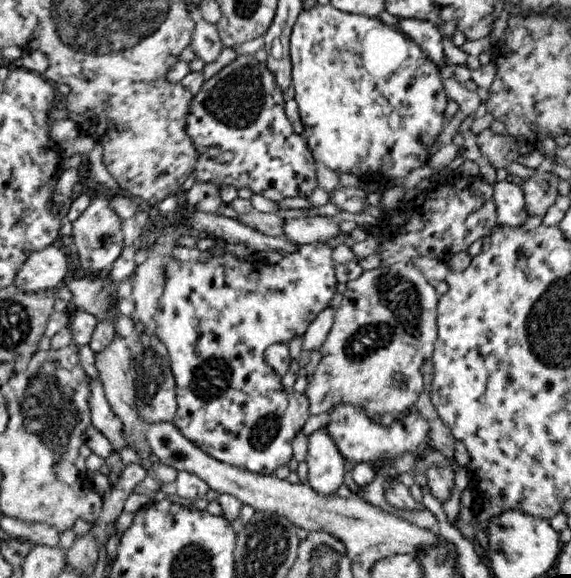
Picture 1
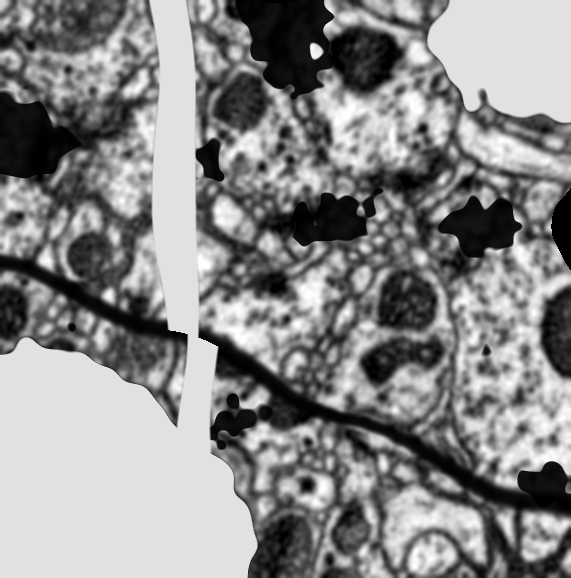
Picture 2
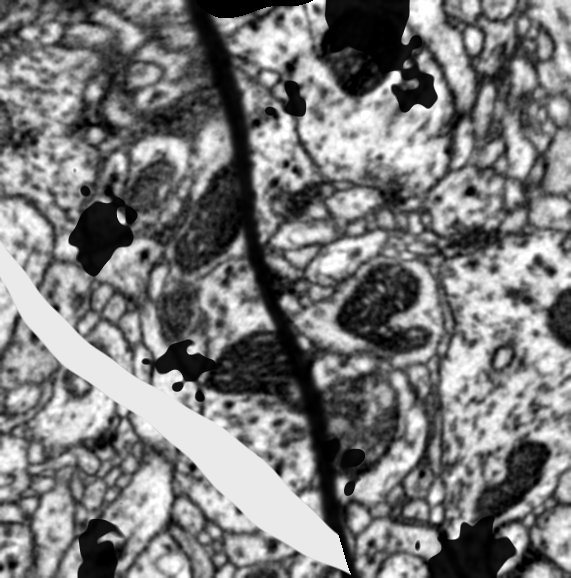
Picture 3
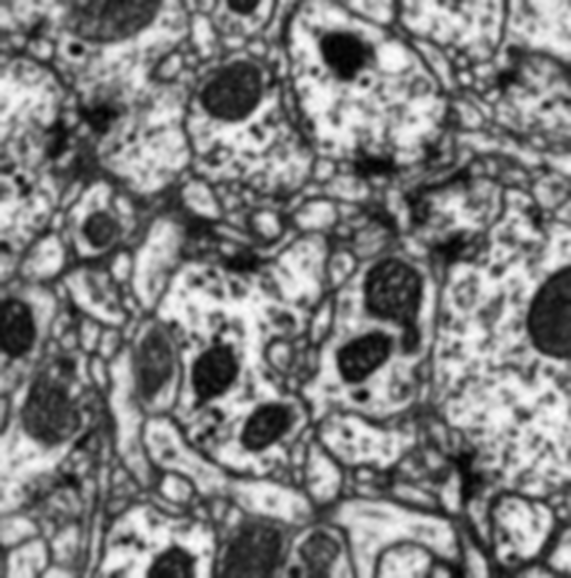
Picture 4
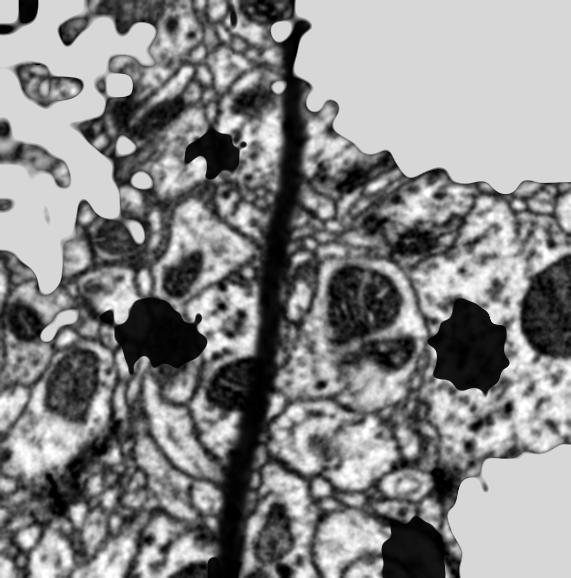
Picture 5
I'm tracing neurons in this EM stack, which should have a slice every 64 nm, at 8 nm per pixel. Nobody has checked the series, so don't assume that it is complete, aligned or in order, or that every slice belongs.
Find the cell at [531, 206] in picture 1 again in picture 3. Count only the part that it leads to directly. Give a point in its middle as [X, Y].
[569, 157]

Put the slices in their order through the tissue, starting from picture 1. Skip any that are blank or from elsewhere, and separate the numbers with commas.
1, 4, 2, 5, 3

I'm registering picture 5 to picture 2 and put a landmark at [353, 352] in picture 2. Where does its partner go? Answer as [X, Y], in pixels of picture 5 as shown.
[311, 349]

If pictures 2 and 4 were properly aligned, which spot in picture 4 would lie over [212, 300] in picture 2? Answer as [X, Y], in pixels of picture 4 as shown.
[194, 271]

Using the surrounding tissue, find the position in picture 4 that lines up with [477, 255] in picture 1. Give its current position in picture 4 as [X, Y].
[483, 247]

